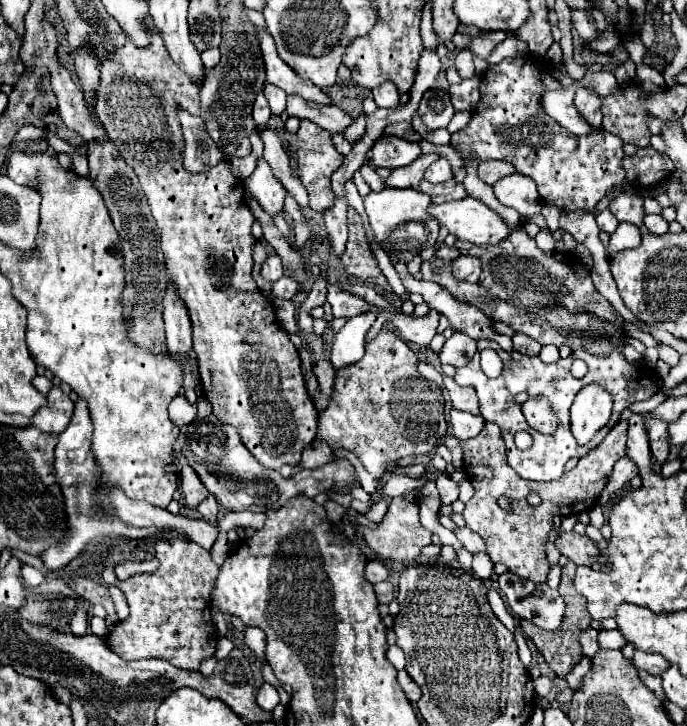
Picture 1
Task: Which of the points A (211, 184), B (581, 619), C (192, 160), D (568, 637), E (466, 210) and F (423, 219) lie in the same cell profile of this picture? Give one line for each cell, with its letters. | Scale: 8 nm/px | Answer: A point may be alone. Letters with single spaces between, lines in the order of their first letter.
A
B D
C
E
F

